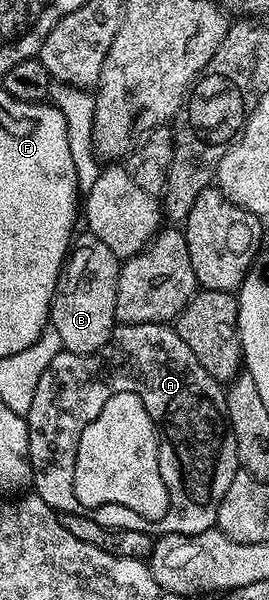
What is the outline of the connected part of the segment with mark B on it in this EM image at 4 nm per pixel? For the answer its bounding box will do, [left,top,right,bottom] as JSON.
[50,231,121,353]

